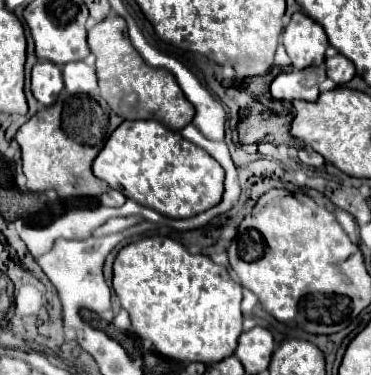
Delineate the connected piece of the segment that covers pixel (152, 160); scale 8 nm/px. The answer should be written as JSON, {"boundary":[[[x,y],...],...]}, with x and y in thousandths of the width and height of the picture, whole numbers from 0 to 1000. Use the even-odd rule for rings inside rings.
{"boundary":[[[418,317],[332,323],[267,403],[251,461],[342,531],[472,584],[520,579],[580,552],[601,520],[606,467],[601,445],[553,397]]]}

